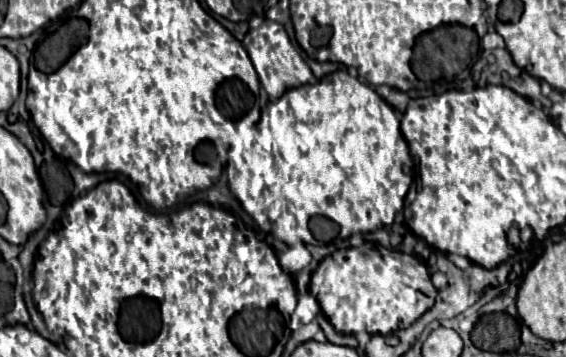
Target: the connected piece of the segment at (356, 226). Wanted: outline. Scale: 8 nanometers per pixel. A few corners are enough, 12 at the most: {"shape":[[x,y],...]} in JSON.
{"shape":[[345,70],[217,124],[230,191],[293,244],[393,224],[393,108]]}

